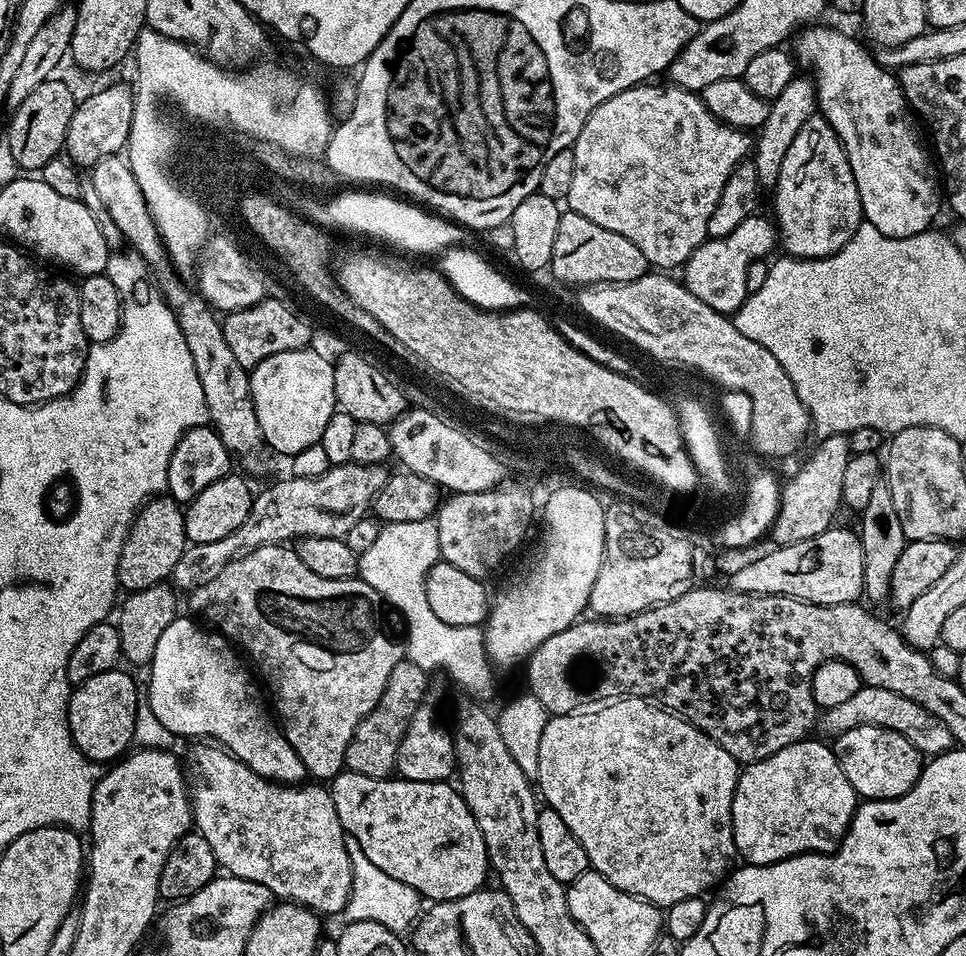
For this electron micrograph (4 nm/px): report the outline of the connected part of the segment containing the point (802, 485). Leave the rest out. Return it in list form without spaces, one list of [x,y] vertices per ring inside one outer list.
[[[847,435],[825,436],[820,445],[808,456],[808,461],[787,481],[780,490],[780,505],[770,536],[777,545],[802,542],[814,538],[833,527],[836,511],[842,508],[842,477],[846,474],[846,462],[852,455]]]

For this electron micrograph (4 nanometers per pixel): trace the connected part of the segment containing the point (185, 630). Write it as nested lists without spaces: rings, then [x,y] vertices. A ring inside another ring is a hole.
[[[184,614],[177,615],[176,620],[166,626],[162,638],[158,638],[158,646],[154,646],[154,658],[147,669],[152,681],[148,684],[148,696],[146,692],[146,707],[154,710],[158,722],[162,722],[162,726],[166,726],[173,737],[196,736],[192,738],[200,742],[215,742],[221,748],[227,748],[230,755],[238,757],[246,766],[250,766],[254,774],[278,784],[299,785],[306,776],[302,758],[294,754],[294,746],[290,746],[290,742],[280,731],[273,713],[266,707],[262,692],[260,697],[260,692],[248,673],[249,665],[225,636],[195,619],[192,620],[187,620]]]

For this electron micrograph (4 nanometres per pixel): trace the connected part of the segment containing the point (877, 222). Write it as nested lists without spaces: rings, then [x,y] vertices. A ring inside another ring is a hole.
[[[820,26],[805,27],[805,32],[800,37],[795,37],[794,56],[801,69],[809,68],[804,70],[810,73],[816,85],[819,115],[832,127],[848,156],[854,182],[858,186],[864,220],[872,224],[874,230],[890,238],[910,238],[919,232],[929,231],[933,227],[932,219],[940,212],[940,204],[942,208],[942,188],[938,183],[938,172],[930,159],[929,149],[926,144],[924,149],[924,144],[916,133],[917,125],[908,100],[900,88],[899,79],[889,69],[883,68],[876,61],[875,55],[871,51],[867,52],[854,37],[847,36],[836,28],[816,27]]]

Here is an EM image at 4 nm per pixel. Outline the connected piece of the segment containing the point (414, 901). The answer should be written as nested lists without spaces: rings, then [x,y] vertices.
[[[346,835],[346,854],[350,854],[352,889],[348,905],[342,913],[343,919],[348,922],[378,922],[394,933],[407,933],[421,915],[422,897],[406,886],[406,882],[398,882],[398,878],[390,878],[390,874],[378,870],[378,866],[374,866],[374,862],[362,854],[362,846],[358,846],[353,836]]]

